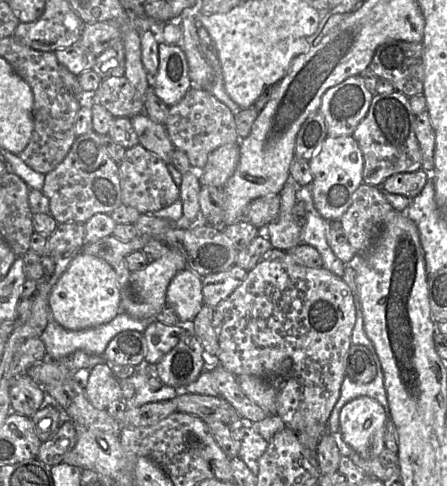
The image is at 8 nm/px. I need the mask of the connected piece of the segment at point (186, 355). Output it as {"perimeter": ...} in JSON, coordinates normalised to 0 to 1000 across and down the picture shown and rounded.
{"perimeter":[[[425,681],[349,749],[349,772],[367,792],[414,798],[461,757],[454,714]]]}

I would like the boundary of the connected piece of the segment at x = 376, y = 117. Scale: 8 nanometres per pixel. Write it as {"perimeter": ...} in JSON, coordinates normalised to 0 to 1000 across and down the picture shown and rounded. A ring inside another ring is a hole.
{"perimeter":[[[893,187],[834,198],[823,230],[790,282],[812,319],[812,379],[850,385],[870,364],[942,348],[942,313],[928,278],[928,241],[915,200]]]}

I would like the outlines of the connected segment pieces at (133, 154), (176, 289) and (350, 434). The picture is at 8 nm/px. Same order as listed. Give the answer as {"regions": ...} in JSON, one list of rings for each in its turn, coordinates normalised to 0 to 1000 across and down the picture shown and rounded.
{"regions":[[[[313,296],[282,307],[266,337],[266,358],[273,418],[306,430],[315,440],[338,440],[403,412],[403,389],[389,377],[374,337]]],[[[416,551],[398,560],[374,595],[374,630],[383,632],[409,669],[423,669],[456,628],[452,601],[452,572]]],[[[803,815],[765,837],[758,895],[808,940],[837,942],[861,924],[861,868],[855,833],[826,815]]]]}

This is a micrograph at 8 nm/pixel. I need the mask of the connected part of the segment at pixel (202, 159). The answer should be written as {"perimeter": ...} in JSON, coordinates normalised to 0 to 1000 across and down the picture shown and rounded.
{"perimeter":[[[430,177],[403,210],[378,220],[367,261],[391,305],[418,319],[441,354],[459,344],[472,313],[499,298],[537,290],[523,237],[463,181]]]}

